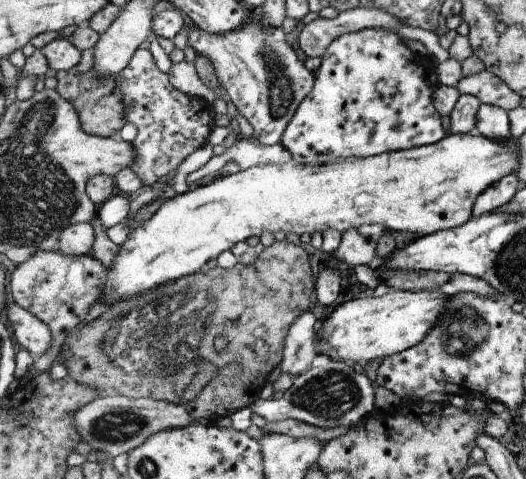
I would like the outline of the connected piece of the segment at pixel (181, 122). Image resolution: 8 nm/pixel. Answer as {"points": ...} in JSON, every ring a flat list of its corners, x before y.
{"points":[[150,48,138,50,130,66,117,76,117,82,124,92,124,116,139,130,139,135,131,142,138,152,132,168,138,176,142,176,144,184,156,184,170,178,188,156,210,142,210,134,212,128,217,126,218,118,214,102,190,96,175,88,171,74,160,70]]}

